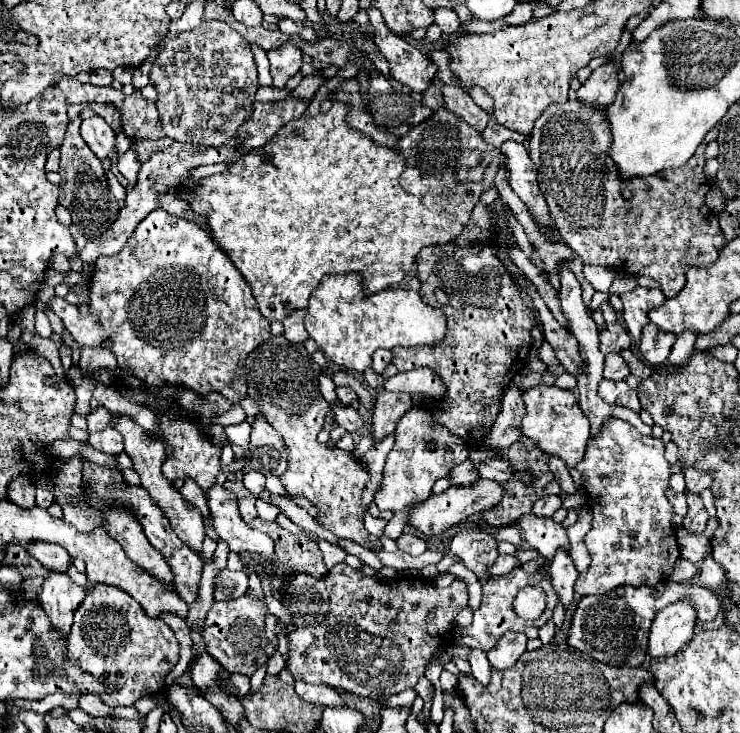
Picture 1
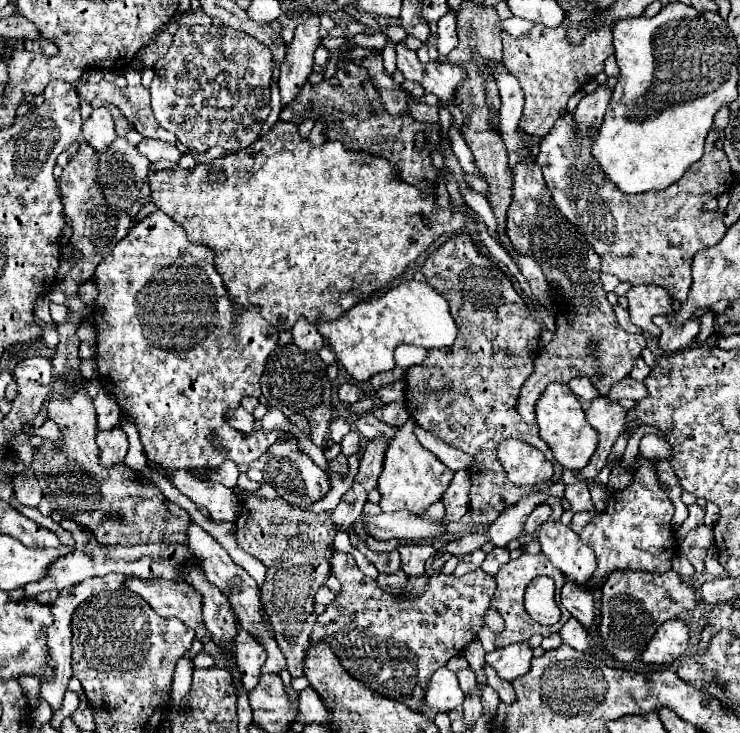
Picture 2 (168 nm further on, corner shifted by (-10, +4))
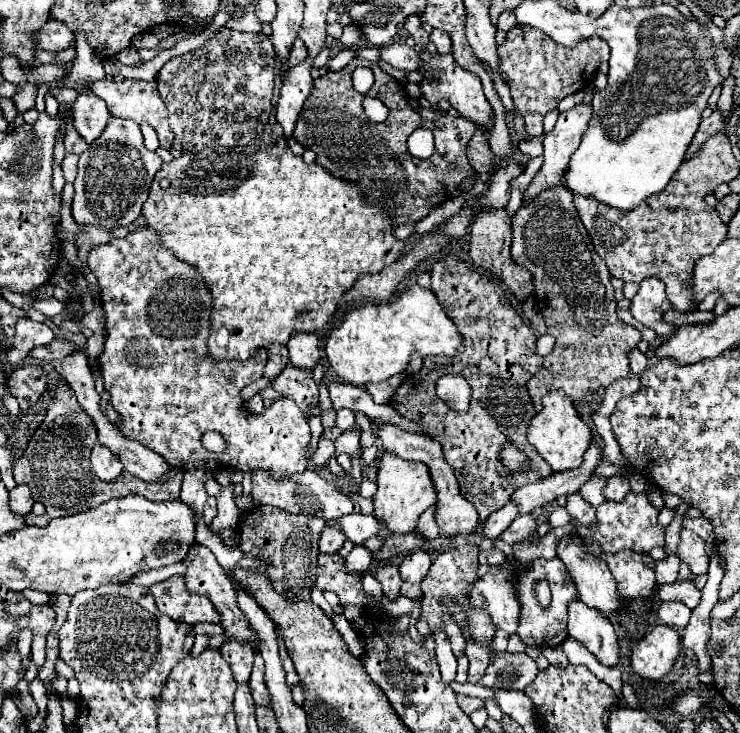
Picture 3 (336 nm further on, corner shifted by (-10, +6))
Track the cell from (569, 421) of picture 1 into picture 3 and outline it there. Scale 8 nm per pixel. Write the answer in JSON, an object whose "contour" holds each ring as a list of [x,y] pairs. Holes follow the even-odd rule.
{"contour":[[[552,390],[552,394],[546,394],[542,398],[542,410],[530,420],[528,430],[528,442],[538,450],[538,454],[552,466],[552,470],[574,470],[582,464],[582,456],[590,446],[592,430],[588,424],[582,422],[574,402],[562,392]]]}

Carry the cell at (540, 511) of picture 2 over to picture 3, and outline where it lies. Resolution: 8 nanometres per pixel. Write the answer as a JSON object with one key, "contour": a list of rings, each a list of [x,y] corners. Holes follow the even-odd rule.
{"contour":[[[520,514],[502,534],[500,538],[508,544],[516,544],[516,542],[524,542],[524,540],[530,540],[534,536],[538,528],[538,522],[532,514]]]}

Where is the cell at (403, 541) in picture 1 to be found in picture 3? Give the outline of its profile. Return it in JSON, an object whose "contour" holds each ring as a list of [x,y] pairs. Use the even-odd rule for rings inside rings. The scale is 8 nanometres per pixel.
{"contour":[[[418,550],[418,552],[412,552],[412,554],[404,556],[404,560],[400,564],[402,580],[410,582],[410,584],[420,584],[422,578],[426,576],[430,564],[432,564],[430,554],[424,552],[424,550]]]}

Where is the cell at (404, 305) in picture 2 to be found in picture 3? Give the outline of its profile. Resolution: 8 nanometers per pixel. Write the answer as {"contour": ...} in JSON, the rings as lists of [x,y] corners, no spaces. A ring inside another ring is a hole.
{"contour":[[[418,284],[406,286],[392,302],[366,304],[352,310],[326,340],[326,356],[332,370],[354,386],[382,382],[400,374],[406,370],[412,352],[418,352],[422,358],[434,354],[454,356],[462,352],[462,336],[454,322],[444,314],[434,292]]]}

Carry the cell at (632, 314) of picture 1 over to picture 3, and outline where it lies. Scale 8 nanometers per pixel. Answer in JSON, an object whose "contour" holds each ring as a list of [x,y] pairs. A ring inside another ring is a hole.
{"contour":[[[648,278],[648,280],[640,282],[640,288],[638,288],[636,296],[632,298],[630,312],[640,324],[654,330],[656,334],[672,336],[672,332],[676,328],[672,328],[672,324],[666,324],[662,320],[662,314],[666,310],[670,310],[670,308],[672,306],[670,306],[670,302],[666,298],[664,284],[658,278]]]}

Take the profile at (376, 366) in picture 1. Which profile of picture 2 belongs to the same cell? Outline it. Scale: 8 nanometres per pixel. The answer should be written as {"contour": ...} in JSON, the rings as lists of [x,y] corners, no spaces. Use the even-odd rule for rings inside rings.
{"contour":[[[400,346],[396,348],[396,364],[404,370],[412,368],[412,366],[420,366],[426,358],[426,350],[420,346]]]}

